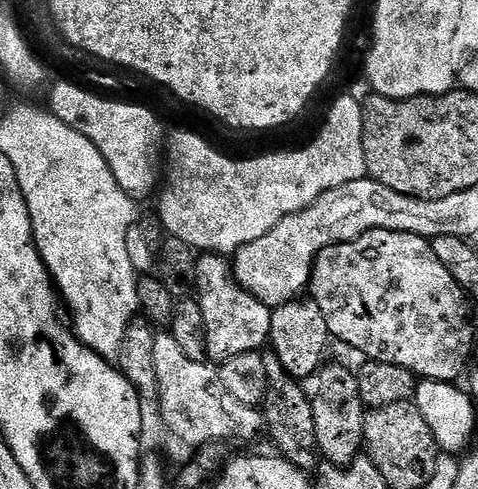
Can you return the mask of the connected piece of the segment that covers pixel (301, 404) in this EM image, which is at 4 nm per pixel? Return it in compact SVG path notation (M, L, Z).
M272 351L262 353L262 362L265 366L268 381L268 390L262 404L267 434L270 433L278 447L277 452L282 454L286 460L305 473L313 472L311 470L316 465L316 459L318 460L315 451L317 441L315 439L313 402L300 387L301 382L290 376Z

